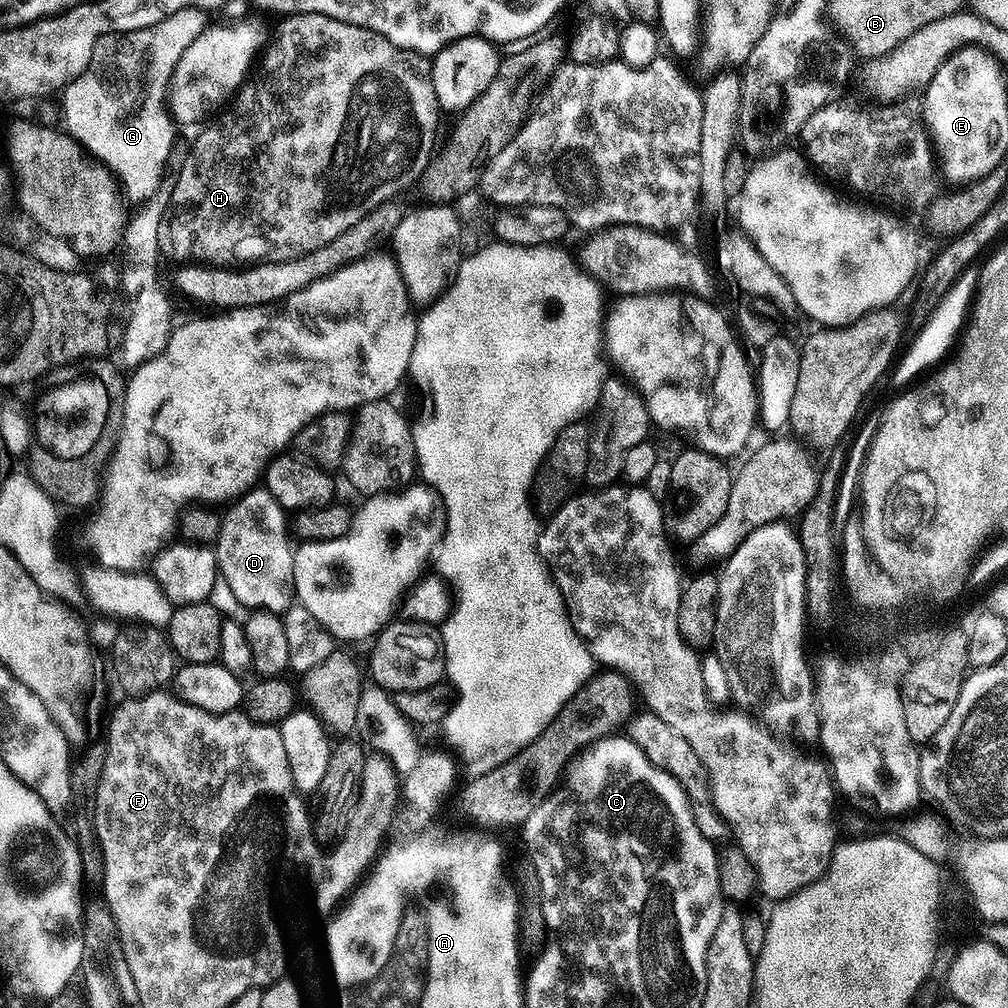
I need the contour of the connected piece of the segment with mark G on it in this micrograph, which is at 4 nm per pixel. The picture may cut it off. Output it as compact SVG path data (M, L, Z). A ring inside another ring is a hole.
M183 8L154 26L98 38L90 66L62 90L63 127L118 175L136 202L147 200L161 187L164 163L172 154L178 131L166 107L168 82L186 46L209 27L208 16L202 8Z

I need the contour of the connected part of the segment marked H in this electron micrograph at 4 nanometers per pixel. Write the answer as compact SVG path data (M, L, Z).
M293 12L285 15L284 20L276 28L276 33L272 36L272 41L263 45L262 51L258 56L258 63L255 65L254 71L251 73L250 79L240 85L240 91L236 93L234 99L227 105L224 117L217 124L209 123L204 133L197 138L192 146L192 153L184 160L184 166L180 173L176 176L176 185L171 185L171 205L170 219L166 224L166 240L172 243L172 252L180 259L180 262L195 262L200 266L232 266L235 260L244 260L240 262L267 262L269 260L293 260L302 254L310 254L310 250L318 250L318 246L326 246L330 242L334 242L334 238L338 238L338 234L346 234L346 230L350 230L350 226L354 226L358 222L362 222L362 218L366 218L366 214L370 214L370 210L379 208L391 201L392 196L396 196L399 192L404 192L408 187L415 185L431 164L436 144L436 131L440 128L440 116L442 117L442 109L438 98L434 94L434 86L432 85L432 62L427 56L420 55L419 52L411 52L405 48L394 46L394 42L390 42L382 34L378 34L369 28L362 26L354 26L350 22L342 22L338 18L330 18L326 14L318 14L317 12Z

